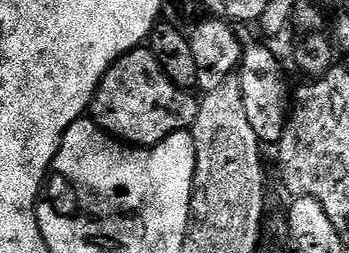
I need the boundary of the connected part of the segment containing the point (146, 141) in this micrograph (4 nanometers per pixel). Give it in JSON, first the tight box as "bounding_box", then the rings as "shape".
{"bounding_box":[89,47,200,147],"shape":[[[140,47],[137,49],[129,50],[125,56],[123,56],[121,59],[117,59],[115,62],[113,62],[113,64],[111,64],[109,71],[107,72],[107,74],[105,74],[105,76],[103,76],[101,83],[97,87],[95,98],[91,100],[89,113],[94,121],[96,121],[97,124],[106,131],[106,133],[111,134],[112,137],[117,137],[120,141],[129,145],[134,145],[136,147],[150,147],[156,145],[157,143],[161,143],[165,139],[169,139],[169,135],[190,130],[191,126],[195,124],[195,120],[197,119],[197,115],[199,114],[200,98],[198,96],[194,97],[195,95],[196,94],[194,92],[182,89],[177,84],[177,82],[173,80],[173,78],[170,77],[167,72],[165,72],[165,70],[161,67],[161,63],[157,59],[157,55],[151,48]]]}

